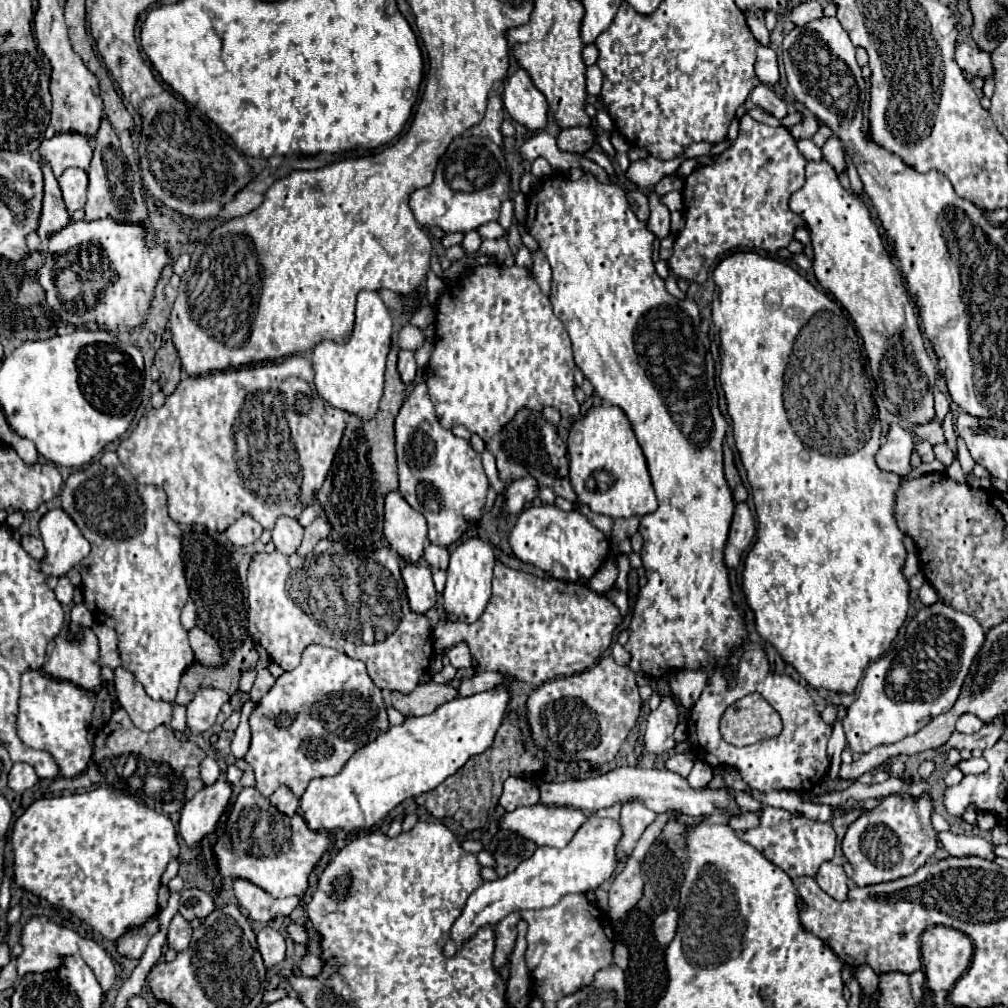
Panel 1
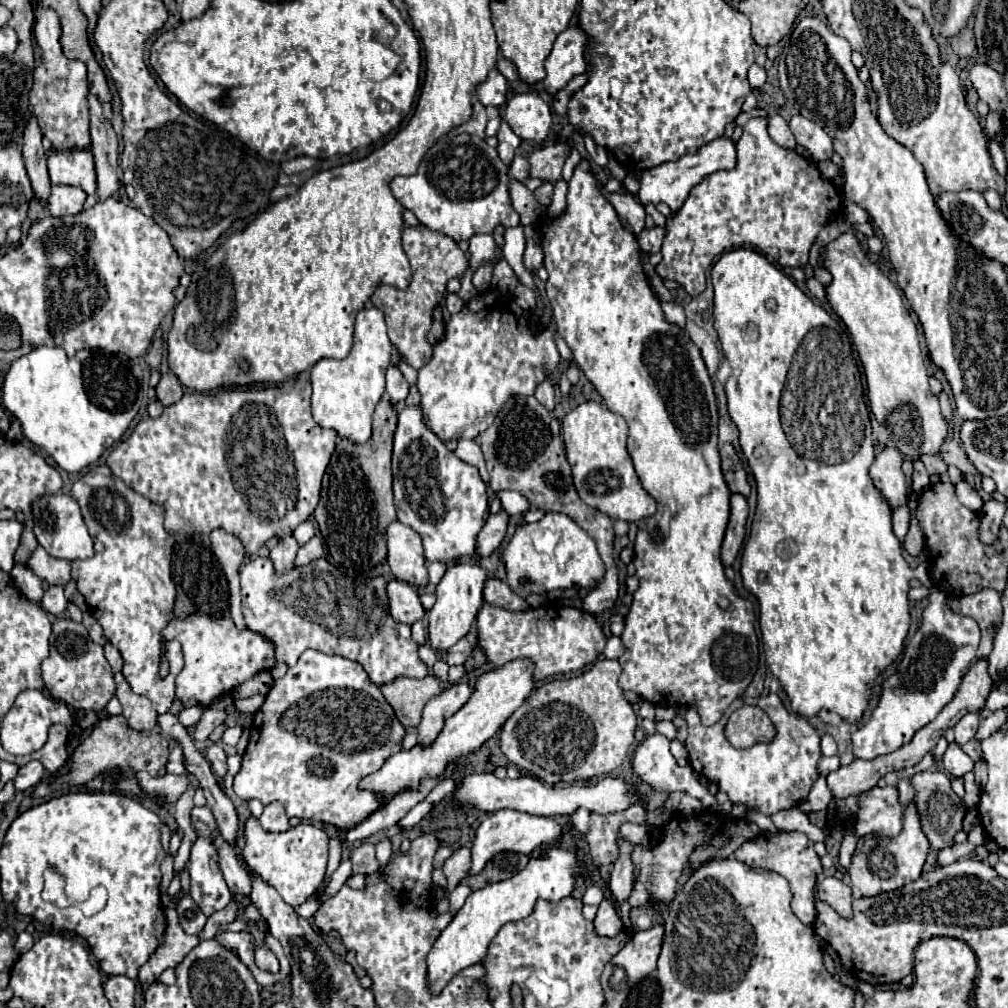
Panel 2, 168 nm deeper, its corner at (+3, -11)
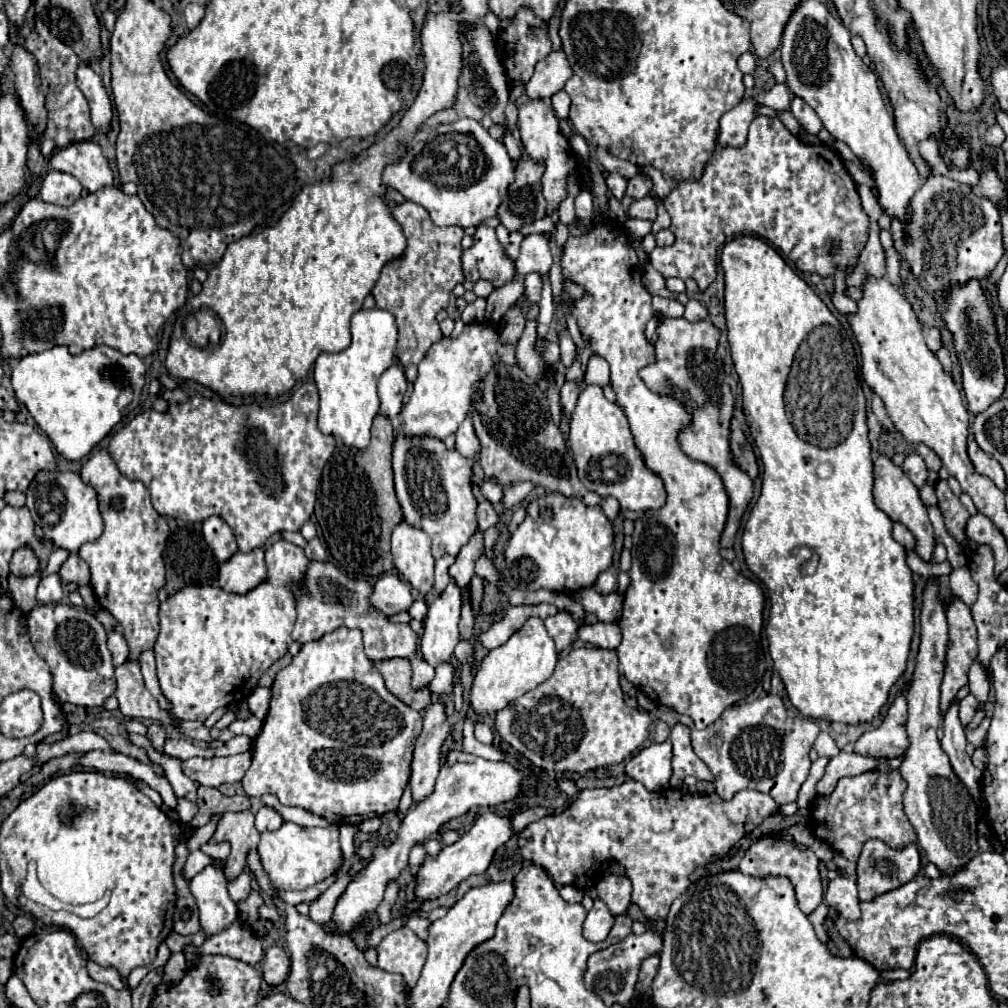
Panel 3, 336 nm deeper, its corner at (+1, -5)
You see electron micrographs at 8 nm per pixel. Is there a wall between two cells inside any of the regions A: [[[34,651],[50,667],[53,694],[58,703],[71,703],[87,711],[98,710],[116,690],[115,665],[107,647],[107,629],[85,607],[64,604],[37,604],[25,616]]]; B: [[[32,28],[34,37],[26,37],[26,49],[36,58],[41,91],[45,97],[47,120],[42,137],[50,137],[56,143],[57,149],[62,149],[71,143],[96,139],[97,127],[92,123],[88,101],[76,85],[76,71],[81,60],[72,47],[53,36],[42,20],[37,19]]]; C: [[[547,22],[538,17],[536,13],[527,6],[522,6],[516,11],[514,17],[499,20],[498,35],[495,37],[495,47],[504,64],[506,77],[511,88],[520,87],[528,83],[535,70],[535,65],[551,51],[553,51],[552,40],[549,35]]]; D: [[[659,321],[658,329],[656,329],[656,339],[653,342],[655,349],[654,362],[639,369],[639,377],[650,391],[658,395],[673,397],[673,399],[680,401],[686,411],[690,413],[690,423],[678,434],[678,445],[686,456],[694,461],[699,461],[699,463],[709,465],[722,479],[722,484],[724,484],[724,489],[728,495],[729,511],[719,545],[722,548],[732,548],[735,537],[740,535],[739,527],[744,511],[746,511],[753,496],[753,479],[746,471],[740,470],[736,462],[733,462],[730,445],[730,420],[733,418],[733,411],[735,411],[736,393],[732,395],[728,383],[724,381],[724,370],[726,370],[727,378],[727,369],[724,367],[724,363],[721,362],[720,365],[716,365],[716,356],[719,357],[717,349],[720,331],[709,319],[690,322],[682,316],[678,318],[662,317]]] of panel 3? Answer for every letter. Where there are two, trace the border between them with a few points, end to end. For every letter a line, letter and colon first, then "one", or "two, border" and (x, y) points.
A: one
B: one
C: one
D: one

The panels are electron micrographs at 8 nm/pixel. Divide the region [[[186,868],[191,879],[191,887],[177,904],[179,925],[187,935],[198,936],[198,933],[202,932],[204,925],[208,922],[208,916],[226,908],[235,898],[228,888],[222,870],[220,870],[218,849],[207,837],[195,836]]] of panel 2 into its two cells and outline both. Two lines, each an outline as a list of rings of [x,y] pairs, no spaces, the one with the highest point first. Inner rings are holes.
[[[195,836],[186,868],[191,879],[188,894],[207,916],[235,899],[220,870],[218,849],[207,837]]]
[[[188,893],[181,897],[177,904],[179,925],[187,935],[197,935],[202,932],[208,922],[208,916],[198,908],[194,899]]]

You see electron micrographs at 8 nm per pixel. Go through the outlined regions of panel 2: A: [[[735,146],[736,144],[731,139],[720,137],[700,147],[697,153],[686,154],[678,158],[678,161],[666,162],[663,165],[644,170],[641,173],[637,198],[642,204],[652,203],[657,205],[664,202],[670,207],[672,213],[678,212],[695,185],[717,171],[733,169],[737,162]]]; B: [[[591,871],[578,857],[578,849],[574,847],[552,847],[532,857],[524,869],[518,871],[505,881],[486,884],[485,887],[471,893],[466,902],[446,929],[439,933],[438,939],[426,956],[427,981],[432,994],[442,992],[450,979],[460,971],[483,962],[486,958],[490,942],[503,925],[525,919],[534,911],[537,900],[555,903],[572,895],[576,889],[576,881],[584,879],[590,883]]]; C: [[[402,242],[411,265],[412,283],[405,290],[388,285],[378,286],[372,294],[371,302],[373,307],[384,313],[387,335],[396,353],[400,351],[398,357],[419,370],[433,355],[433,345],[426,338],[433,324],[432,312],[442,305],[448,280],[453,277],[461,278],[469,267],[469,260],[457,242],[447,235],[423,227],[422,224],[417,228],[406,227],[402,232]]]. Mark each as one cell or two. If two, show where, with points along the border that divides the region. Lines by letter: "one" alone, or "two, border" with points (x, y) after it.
A: one
B: one
C: one

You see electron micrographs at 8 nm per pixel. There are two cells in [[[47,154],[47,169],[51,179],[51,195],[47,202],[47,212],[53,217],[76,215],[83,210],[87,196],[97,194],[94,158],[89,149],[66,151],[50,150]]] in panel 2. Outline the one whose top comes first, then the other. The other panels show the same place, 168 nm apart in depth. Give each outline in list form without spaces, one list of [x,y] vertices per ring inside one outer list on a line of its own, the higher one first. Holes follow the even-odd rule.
[[[52,149],[46,154],[51,184],[78,187],[87,196],[97,194],[94,158],[89,149]]]
[[[53,185],[47,202],[47,212],[53,217],[76,215],[83,210],[87,194],[78,187]]]

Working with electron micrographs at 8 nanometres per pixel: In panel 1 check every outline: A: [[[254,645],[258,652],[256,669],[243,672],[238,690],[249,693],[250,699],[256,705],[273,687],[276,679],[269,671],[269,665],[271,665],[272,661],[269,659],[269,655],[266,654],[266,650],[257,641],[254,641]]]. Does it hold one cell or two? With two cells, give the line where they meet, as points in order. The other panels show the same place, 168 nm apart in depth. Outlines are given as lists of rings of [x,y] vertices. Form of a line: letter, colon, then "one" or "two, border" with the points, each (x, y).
A: two, border (256, 669), (256, 676), (250, 690), (247, 692)

